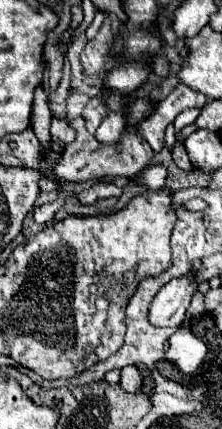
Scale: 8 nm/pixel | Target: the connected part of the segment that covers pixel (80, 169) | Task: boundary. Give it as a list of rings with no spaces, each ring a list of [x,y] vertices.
[[[77,117],[69,122],[69,125],[75,131],[78,131],[78,134],[76,134],[76,140],[72,144],[64,146],[64,152],[62,152],[60,160],[52,168],[52,174],[56,178],[60,178],[60,182],[82,184],[82,182],[88,182],[88,180],[94,180],[94,178],[104,178],[104,176],[132,178],[152,160],[154,150],[136,132],[124,132],[122,142],[118,146],[106,146],[106,144],[100,144],[92,134],[88,134],[85,122],[83,117]]]

